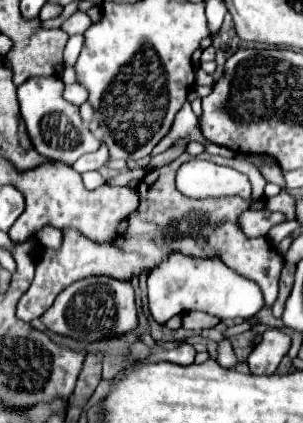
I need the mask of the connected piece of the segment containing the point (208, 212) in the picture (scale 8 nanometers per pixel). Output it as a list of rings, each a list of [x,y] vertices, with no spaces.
[[[182,154],[180,158],[176,158],[174,162],[162,166],[158,170],[148,170],[144,180],[138,184],[140,208],[138,208],[138,212],[134,212],[134,216],[130,216],[128,232],[120,234],[118,236],[120,240],[116,240],[114,244],[94,244],[92,240],[88,240],[80,232],[66,230],[62,248],[58,252],[42,248],[42,252],[36,260],[36,278],[32,282],[32,290],[28,290],[18,302],[18,310],[16,310],[18,318],[24,320],[24,322],[32,322],[34,318],[40,318],[52,306],[58,292],[62,292],[62,288],[66,288],[66,284],[72,284],[72,280],[80,280],[82,276],[92,276],[92,274],[106,274],[106,276],[110,274],[110,276],[120,278],[120,280],[132,280],[142,270],[154,268],[154,264],[158,264],[158,260],[162,260],[162,256],[166,256],[166,252],[170,252],[170,250],[186,252],[188,256],[214,256],[214,254],[218,254],[222,258],[222,262],[226,266],[230,266],[234,272],[238,272],[240,276],[244,276],[252,282],[256,282],[260,286],[262,294],[264,294],[266,306],[272,308],[272,304],[278,298],[278,278],[280,278],[280,270],[284,266],[282,256],[276,252],[274,244],[268,238],[246,238],[242,234],[242,230],[236,224],[238,212],[246,210],[246,202],[242,198],[222,196],[222,198],[194,200],[194,198],[188,198],[182,192],[178,192],[178,188],[174,184],[174,176],[176,176],[176,170],[180,168],[180,164],[184,164],[188,160],[190,160],[190,154]]]

